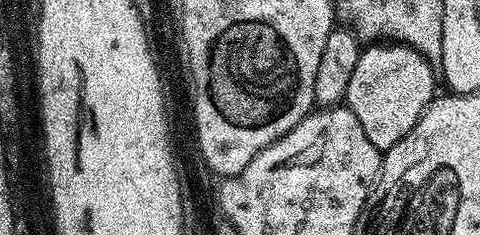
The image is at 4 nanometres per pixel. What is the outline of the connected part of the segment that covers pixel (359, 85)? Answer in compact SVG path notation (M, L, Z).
M380 41L361 50L344 97L354 117L358 117L366 137L370 137L370 145L382 153L389 151L410 133L410 129L414 129L414 125L418 125L422 113L437 94L438 75L434 67L432 72L432 67L426 56L407 43Z

